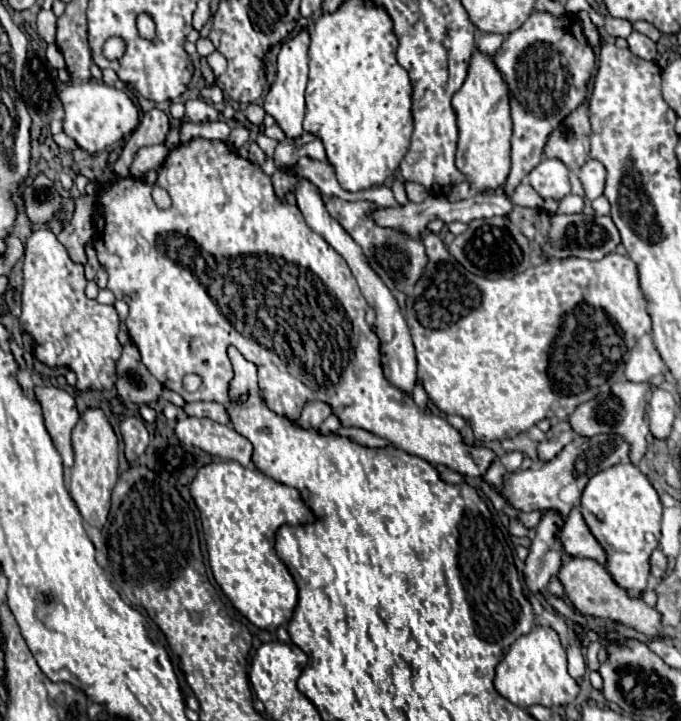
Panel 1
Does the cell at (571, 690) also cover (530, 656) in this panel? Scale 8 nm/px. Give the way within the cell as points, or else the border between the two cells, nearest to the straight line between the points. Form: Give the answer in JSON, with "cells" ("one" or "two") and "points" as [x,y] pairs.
{"cells":"one","points":[[567,683],[557,683]]}

